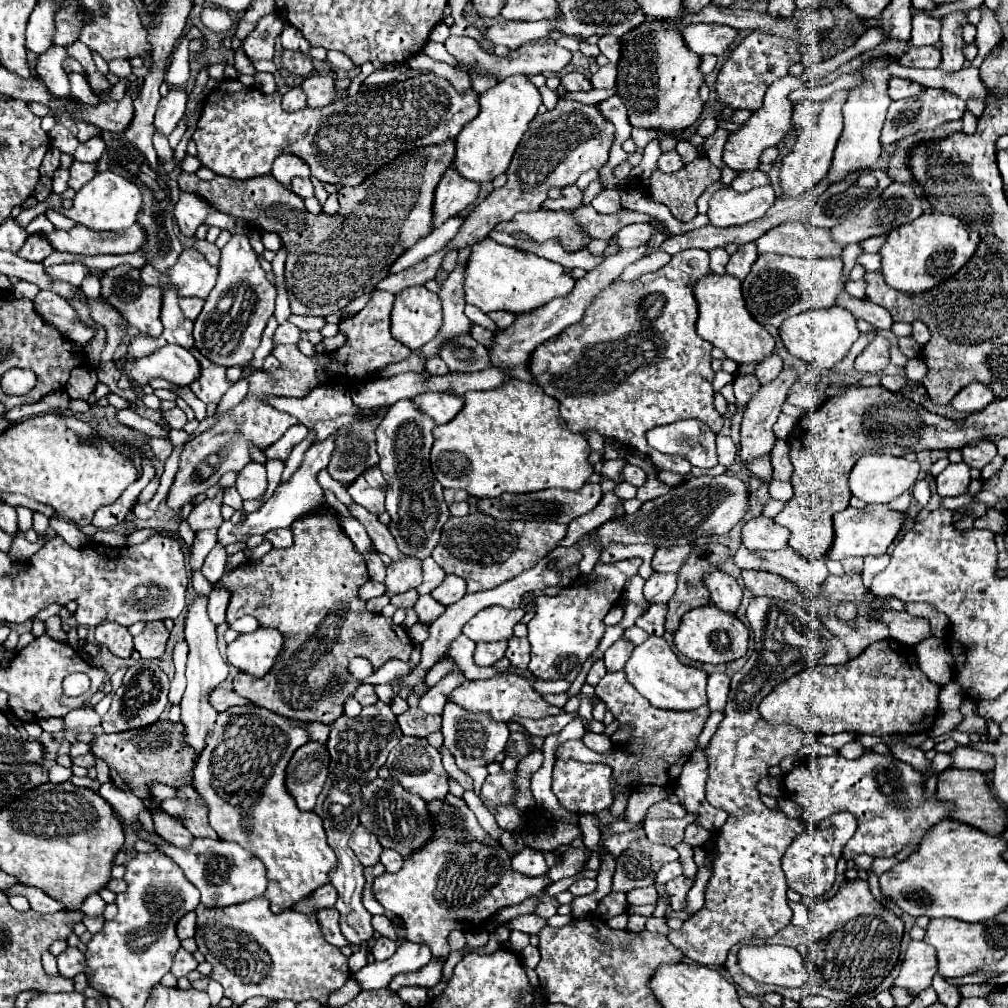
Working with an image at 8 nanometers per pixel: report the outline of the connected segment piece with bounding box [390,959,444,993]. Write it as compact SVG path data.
M430 961L426 967L422 967L420 971L414 971L414 973L404 973L404 975L398 975L392 979L390 983L390 989L394 993L398 993L402 987L408 987L408 985L416 985L416 987L434 987L440 977L442 977L442 961Z

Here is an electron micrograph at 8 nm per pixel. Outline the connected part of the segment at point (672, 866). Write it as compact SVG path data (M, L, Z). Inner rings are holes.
M680 861L668 863L668 865L664 865L664 867L656 873L654 885L666 885L670 879L674 879L674 877L678 877L678 875L682 875L682 865L680 865Z

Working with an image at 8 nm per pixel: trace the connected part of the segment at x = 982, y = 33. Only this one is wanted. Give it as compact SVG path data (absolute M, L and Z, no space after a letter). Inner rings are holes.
M980 5L980 9L982 9L982 19L980 19L980 23L976 25L978 33L976 33L974 45L978 47L978 57L984 59L984 57L1000 43L1002 29L1000 29L994 13L992 13L986 5Z

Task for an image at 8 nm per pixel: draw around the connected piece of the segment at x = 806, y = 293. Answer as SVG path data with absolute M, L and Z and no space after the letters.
M766 253L754 261L750 275L742 281L742 293L750 315L758 323L772 327L780 327L786 317L798 315L800 311L836 305L836 297L842 291L842 259L804 259Z

